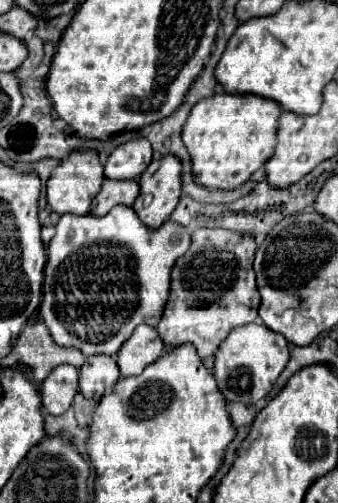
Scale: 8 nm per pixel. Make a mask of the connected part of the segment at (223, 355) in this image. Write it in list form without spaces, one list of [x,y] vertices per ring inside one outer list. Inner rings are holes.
[[[251,322],[235,328],[225,338],[221,348],[215,352],[213,374],[227,402],[235,400],[251,406],[269,394],[287,362],[289,362],[289,342],[281,334],[265,328],[261,322],[259,324]]]

